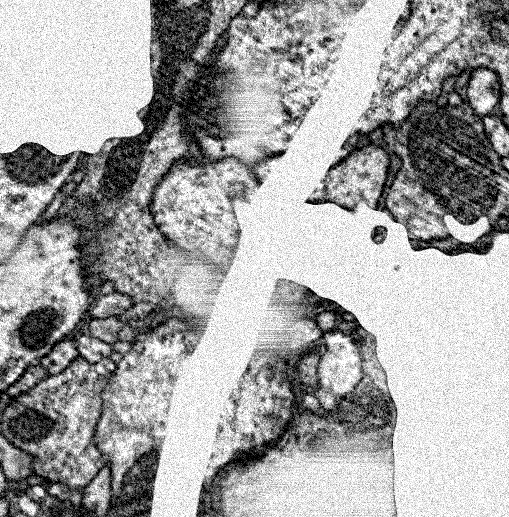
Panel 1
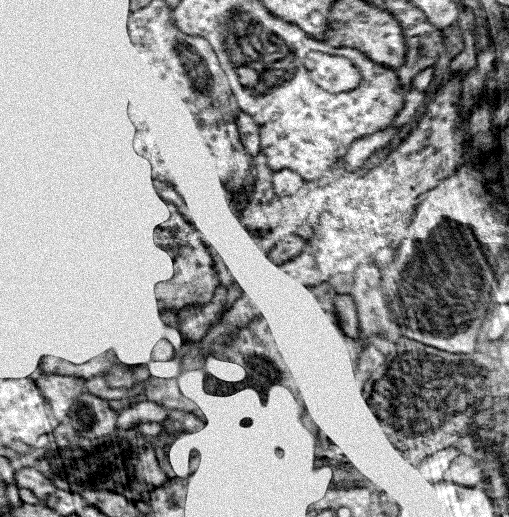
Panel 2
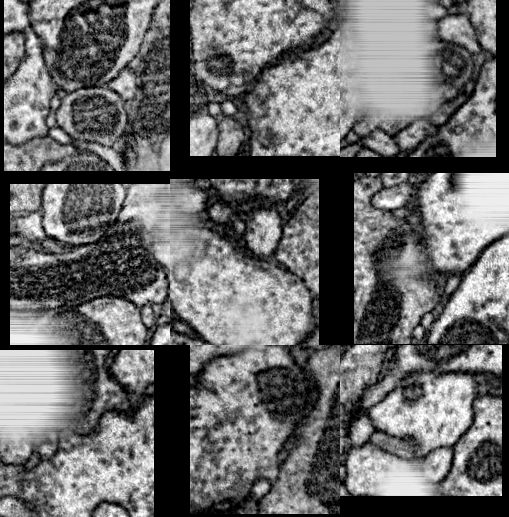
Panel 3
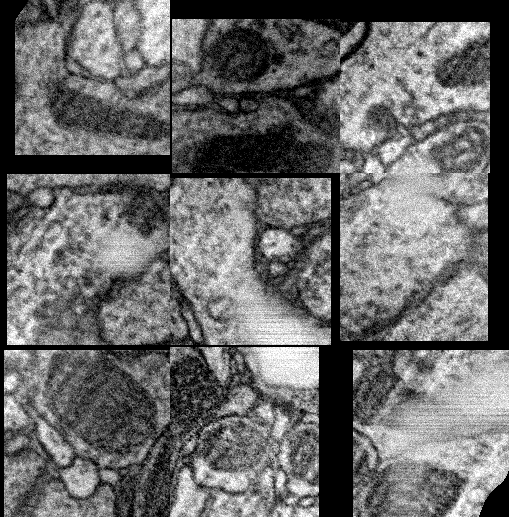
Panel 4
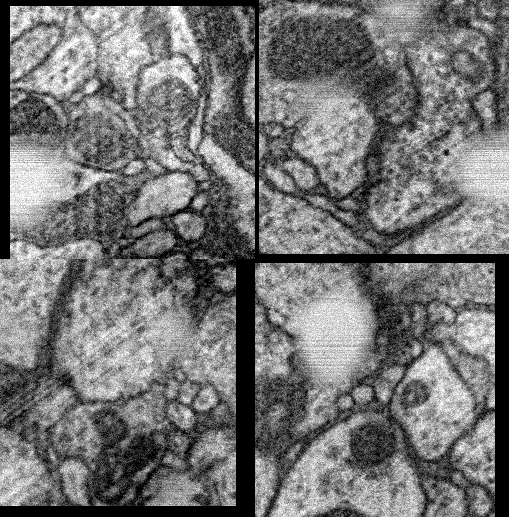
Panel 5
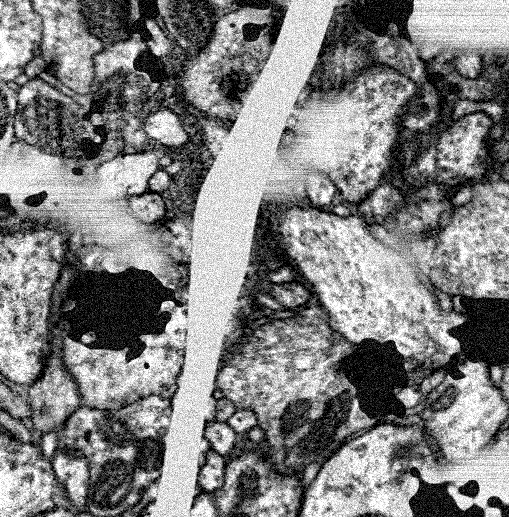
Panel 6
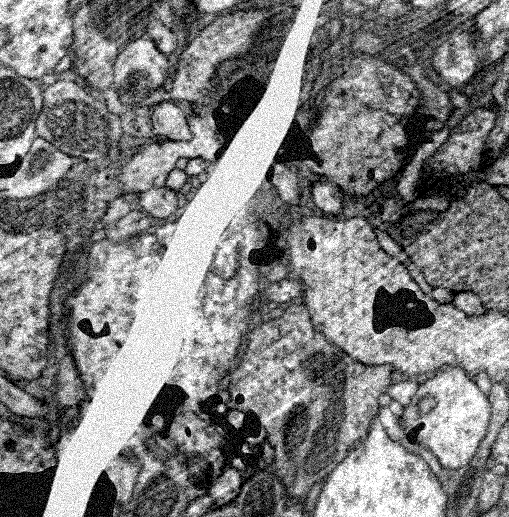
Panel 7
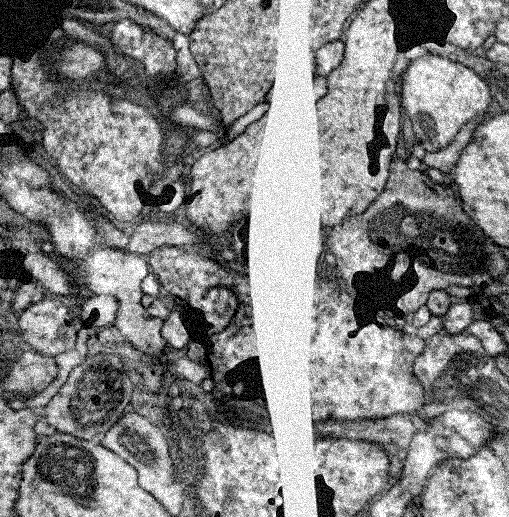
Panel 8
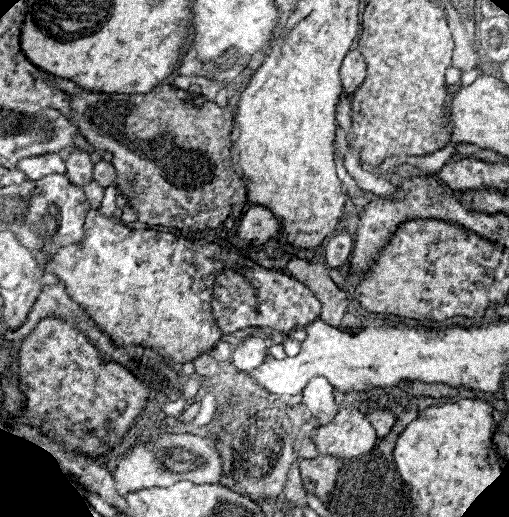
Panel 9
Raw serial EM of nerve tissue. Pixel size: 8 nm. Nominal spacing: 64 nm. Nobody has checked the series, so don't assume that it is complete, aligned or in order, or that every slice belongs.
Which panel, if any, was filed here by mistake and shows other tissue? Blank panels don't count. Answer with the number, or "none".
2

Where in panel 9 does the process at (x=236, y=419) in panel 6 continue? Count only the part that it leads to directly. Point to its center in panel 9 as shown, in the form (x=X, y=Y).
(x=104, y=173)

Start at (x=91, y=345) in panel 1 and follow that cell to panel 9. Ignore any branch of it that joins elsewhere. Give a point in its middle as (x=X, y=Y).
(x=79, y=164)

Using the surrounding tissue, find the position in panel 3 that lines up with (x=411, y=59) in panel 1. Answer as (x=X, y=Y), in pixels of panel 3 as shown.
(x=93, y=469)

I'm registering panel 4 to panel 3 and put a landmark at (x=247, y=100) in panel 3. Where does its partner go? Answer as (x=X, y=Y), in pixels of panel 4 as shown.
(x=358, y=326)

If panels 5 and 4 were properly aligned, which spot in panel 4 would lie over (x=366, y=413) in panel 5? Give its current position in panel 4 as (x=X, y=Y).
(x=232, y=82)

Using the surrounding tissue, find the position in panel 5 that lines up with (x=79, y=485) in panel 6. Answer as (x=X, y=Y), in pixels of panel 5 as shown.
(x=80, y=478)

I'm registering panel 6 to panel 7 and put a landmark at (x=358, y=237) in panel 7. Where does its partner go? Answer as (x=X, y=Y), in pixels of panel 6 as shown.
(x=362, y=234)

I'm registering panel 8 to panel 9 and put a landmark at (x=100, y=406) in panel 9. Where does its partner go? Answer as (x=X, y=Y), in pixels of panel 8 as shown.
(x=247, y=470)

